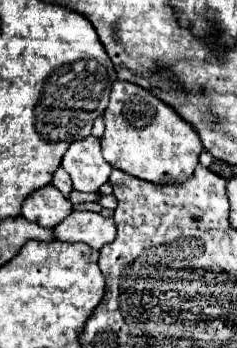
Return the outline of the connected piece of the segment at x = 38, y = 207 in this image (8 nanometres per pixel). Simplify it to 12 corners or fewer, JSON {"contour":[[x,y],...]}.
{"contour":[[46,185],[22,203],[22,217],[52,229],[72,203]]}

